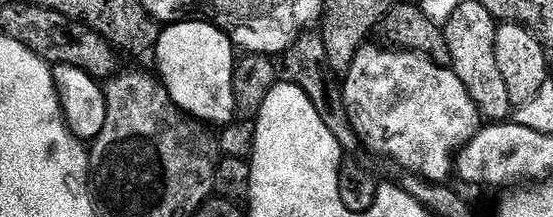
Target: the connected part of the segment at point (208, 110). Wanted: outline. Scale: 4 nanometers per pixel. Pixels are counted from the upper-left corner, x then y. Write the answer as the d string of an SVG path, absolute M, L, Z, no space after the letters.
M183 19L167 24L158 34L152 56L158 64L157 76L171 101L199 123L215 121L218 127L231 120L234 102L236 45L227 34L205 19Z

